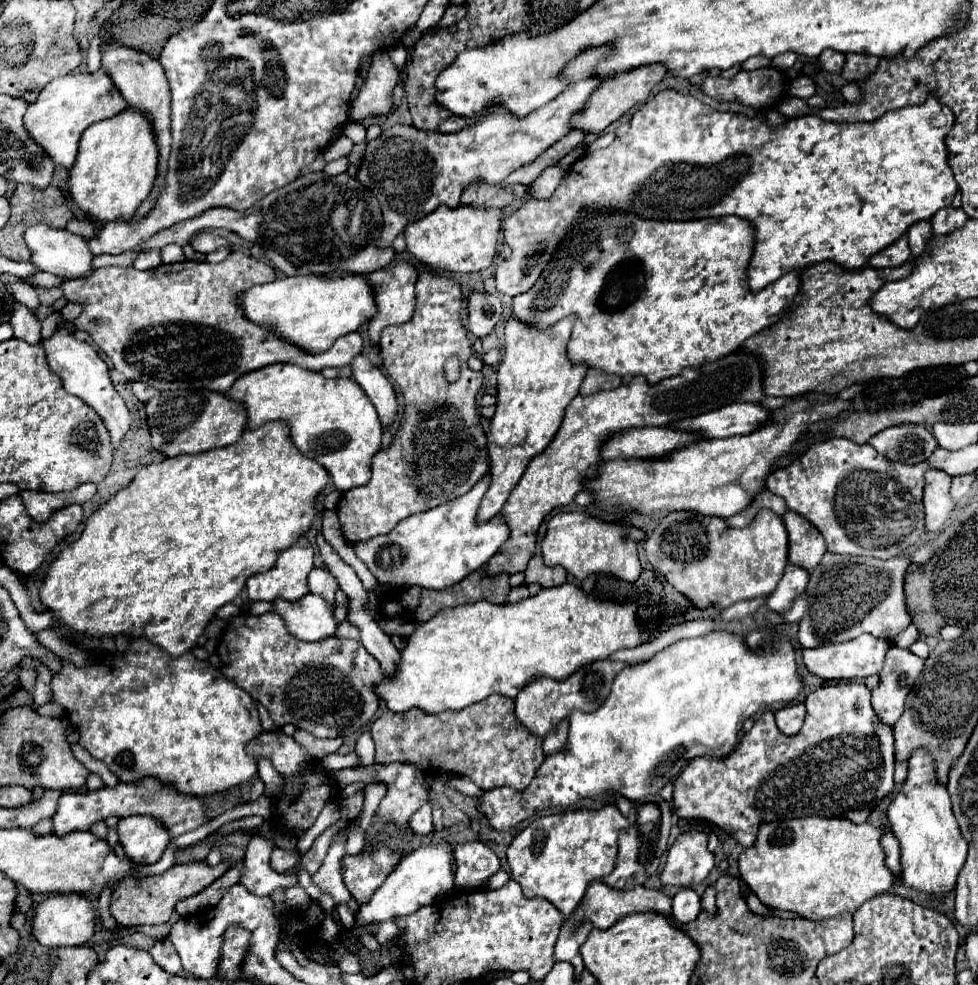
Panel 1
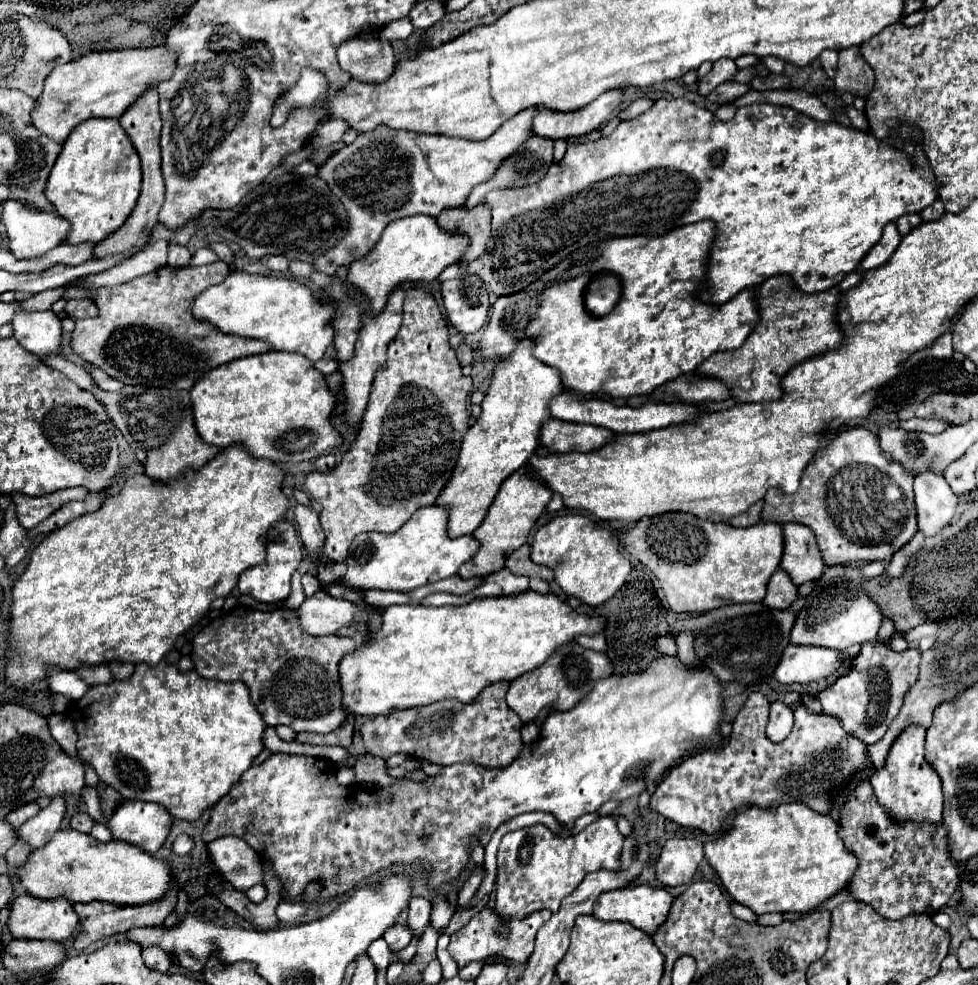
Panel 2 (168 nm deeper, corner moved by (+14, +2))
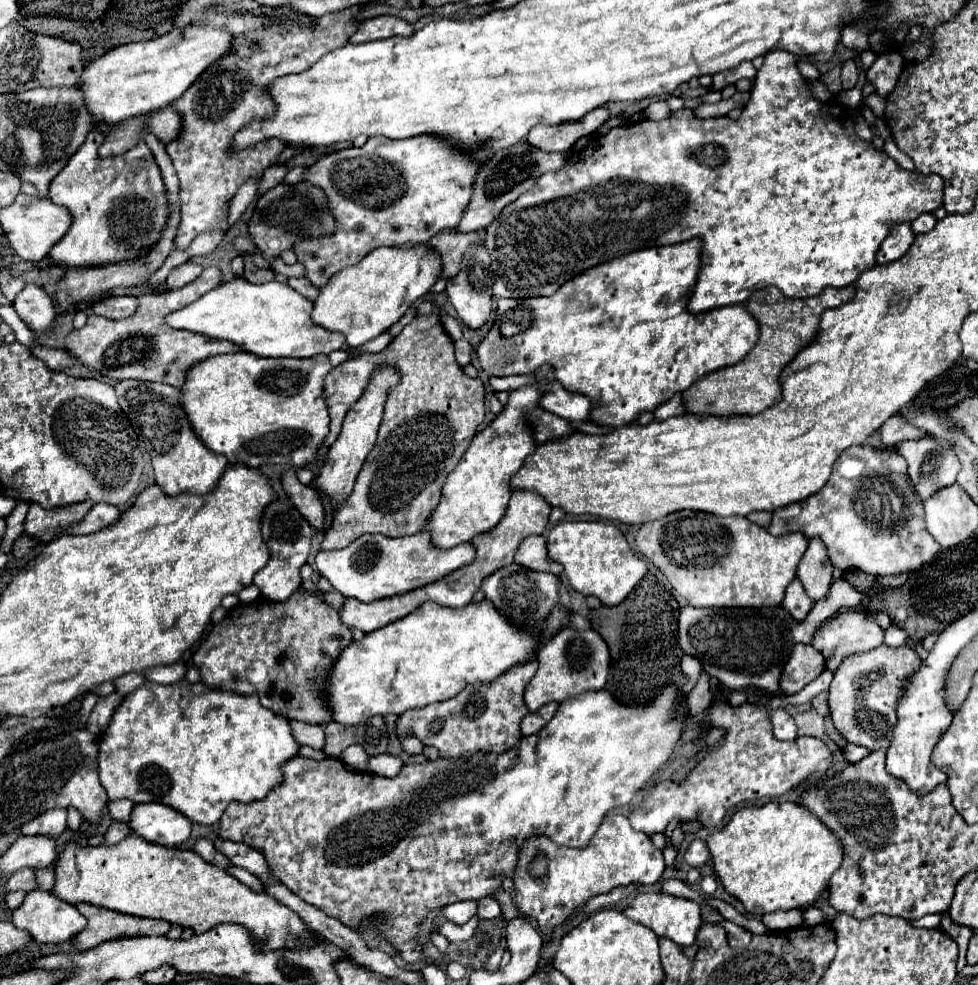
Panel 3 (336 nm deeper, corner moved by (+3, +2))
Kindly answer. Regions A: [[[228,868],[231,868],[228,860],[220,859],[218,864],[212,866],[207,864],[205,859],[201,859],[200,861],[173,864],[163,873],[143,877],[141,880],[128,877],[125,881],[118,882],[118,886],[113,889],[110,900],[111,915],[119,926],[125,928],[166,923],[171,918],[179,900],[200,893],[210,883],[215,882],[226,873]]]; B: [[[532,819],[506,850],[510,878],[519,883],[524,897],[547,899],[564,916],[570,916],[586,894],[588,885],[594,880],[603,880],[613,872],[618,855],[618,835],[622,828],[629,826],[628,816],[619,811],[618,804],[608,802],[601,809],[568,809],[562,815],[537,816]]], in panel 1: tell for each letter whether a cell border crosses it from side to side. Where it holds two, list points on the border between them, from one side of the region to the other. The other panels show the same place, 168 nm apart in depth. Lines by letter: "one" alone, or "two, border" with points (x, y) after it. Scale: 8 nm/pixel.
A: one
B: one

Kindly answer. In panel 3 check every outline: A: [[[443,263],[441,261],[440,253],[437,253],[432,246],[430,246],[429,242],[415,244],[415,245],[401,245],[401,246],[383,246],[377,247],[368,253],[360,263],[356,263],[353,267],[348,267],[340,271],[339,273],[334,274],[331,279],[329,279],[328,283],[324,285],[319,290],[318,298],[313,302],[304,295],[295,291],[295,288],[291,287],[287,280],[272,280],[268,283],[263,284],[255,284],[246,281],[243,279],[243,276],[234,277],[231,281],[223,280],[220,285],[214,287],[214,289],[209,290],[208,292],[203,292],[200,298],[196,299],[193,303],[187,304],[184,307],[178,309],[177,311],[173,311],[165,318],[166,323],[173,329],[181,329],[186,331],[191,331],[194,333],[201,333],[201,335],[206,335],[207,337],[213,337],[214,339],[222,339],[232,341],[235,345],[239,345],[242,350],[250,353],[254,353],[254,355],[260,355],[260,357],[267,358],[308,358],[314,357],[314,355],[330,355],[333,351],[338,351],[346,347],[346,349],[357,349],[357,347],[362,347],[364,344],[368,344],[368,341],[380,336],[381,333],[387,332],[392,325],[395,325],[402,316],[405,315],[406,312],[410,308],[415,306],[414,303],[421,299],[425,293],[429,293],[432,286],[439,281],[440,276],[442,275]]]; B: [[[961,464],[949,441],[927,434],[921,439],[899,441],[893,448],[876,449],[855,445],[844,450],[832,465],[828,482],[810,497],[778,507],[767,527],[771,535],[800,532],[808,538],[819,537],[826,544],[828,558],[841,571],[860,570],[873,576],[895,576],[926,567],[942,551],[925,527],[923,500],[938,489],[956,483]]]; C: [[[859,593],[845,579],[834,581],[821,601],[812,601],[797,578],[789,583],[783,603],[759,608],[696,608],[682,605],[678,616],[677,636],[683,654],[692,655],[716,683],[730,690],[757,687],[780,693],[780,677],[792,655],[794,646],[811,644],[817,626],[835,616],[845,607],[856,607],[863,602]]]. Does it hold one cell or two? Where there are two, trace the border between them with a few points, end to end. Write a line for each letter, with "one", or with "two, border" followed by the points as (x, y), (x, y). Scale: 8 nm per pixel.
A: two, border (313, 302), (310, 314), (311, 320), (325, 328), (338, 331), (343, 336), (346, 346)
B: two, border (894, 447), (906, 462), (906, 472), (911, 483), (915, 491), (923, 499)
C: two, border (815, 602), (802, 620), (796, 620), (781, 605)

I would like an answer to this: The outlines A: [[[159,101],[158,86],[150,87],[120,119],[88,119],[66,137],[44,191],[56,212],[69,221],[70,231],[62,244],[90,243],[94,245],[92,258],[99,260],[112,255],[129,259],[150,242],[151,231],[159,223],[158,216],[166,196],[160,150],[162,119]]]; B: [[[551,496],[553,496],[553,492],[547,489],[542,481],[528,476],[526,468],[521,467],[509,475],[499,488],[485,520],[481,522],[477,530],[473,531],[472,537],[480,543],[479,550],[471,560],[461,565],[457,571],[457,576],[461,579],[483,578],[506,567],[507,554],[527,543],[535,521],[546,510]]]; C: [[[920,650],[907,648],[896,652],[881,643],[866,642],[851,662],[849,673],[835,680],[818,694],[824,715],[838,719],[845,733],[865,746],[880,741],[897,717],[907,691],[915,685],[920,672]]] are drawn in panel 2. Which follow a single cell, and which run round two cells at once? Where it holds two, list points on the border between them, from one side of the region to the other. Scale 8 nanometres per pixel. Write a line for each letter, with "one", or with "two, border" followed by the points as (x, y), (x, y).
A: two, border (118, 119), (118, 123), (139, 157), (141, 186), (136, 202), (124, 223), (94, 246)
B: one
C: one

